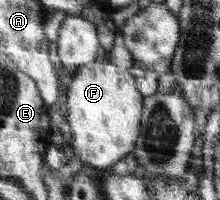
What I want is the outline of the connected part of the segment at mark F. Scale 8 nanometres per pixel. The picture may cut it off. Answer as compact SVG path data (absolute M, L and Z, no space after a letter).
M95 60L75 70L66 96L64 110L73 136L71 148L81 160L96 168L106 168L135 151L144 104L130 69L118 67L111 61Z

